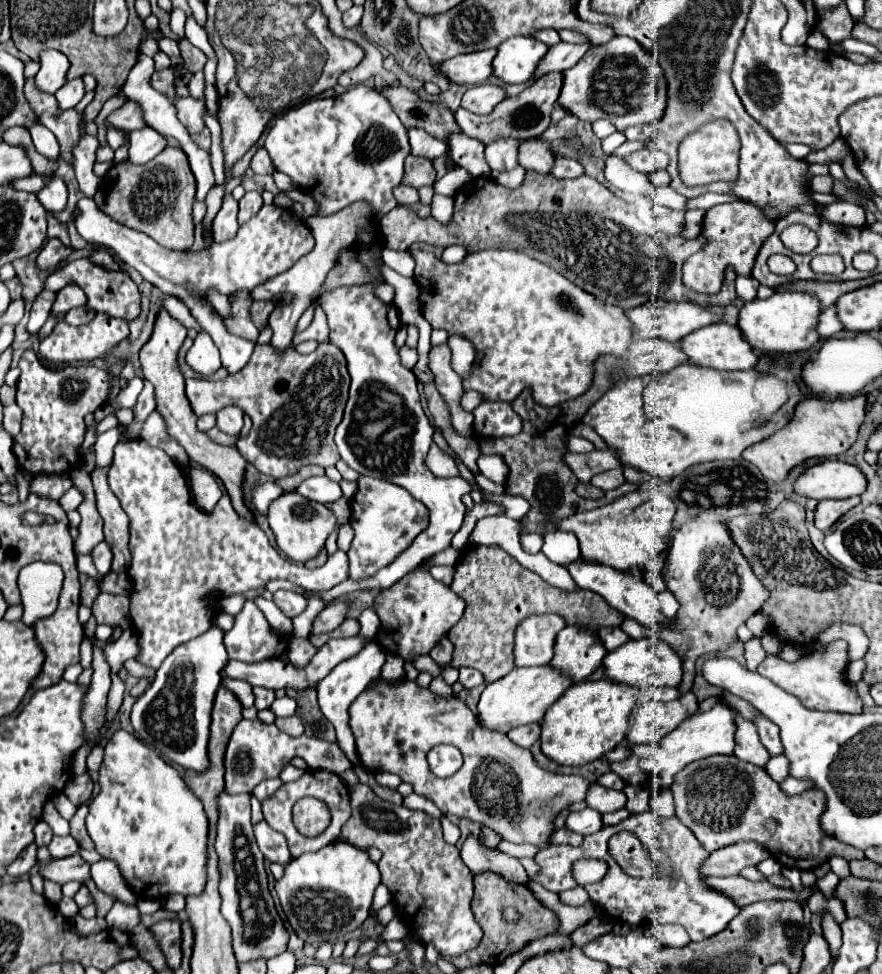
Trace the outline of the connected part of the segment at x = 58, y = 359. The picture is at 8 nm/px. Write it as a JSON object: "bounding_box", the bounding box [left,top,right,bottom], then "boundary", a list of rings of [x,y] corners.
{"bounding_box":[39,312,129,368],"boundary":[[[95,312],[93,320],[83,324],[83,326],[71,326],[63,322],[63,326],[55,326],[51,336],[41,340],[39,354],[43,360],[55,368],[69,366],[73,362],[91,362],[95,358],[105,358],[113,352],[113,348],[129,336],[129,324],[125,324],[125,318],[115,318],[105,312]]]}

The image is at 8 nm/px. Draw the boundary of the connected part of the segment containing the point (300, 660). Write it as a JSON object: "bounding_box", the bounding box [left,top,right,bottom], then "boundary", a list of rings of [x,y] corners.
{"bounding_box":[288,636,319,668],"boundary":[[[292,636],[289,640],[288,650],[289,660],[293,662],[293,666],[295,668],[305,668],[319,648],[313,646],[307,638]]]}

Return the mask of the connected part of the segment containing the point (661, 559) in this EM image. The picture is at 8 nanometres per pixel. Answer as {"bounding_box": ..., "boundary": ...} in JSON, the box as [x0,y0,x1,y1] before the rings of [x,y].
{"bounding_box":[645,544,669,592],"boundary":[[[667,544],[667,548],[665,548],[657,558],[653,558],[651,562],[645,564],[645,566],[647,566],[647,576],[645,576],[645,580],[647,580],[657,592],[663,592],[663,590],[665,590],[665,582],[663,582],[661,570],[663,570],[663,564],[665,564],[667,552],[669,552],[669,544]]]}

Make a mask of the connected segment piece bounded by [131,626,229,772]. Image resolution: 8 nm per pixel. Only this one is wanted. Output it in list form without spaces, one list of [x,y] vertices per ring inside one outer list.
[[[211,626],[205,634],[197,636],[195,640],[177,646],[163,660],[151,688],[147,688],[137,698],[131,710],[131,724],[143,742],[157,748],[163,758],[197,772],[203,772],[209,764],[207,740],[211,706],[215,692],[221,684],[219,670],[229,660],[223,636],[225,630],[221,630],[219,626]]]

